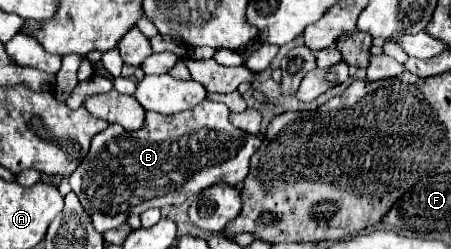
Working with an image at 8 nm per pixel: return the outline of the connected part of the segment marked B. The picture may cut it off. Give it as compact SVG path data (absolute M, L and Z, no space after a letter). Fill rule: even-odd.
M203 99L203 101L201 101L199 105L195 105L191 111L183 111L183 113L177 113L177 115L159 115L159 113L155 113L155 111L147 111L147 113L145 113L145 125L143 125L139 131L127 131L127 129L123 129L121 125L111 123L105 131L97 133L97 135L93 137L93 141L91 141L91 149L89 149L87 157L81 161L81 165L79 165L79 167L71 173L71 177L69 177L69 179L71 179L71 187L73 187L73 191L77 193L81 205L91 213L91 221L93 221L93 225L95 225L95 229L99 229L99 233L105 233L105 231L109 231L109 229L115 229L115 227L123 225L125 219L127 219L127 215L129 215L129 211L133 211L133 213L139 215L139 213L143 213L143 209L149 209L149 207L181 205L189 195L199 193L199 191L203 191L205 187L211 187L211 185L221 183L221 181L225 181L225 183L229 183L229 185L241 183L243 177L247 177L247 173L249 173L251 155L261 147L261 139L259 139L257 135L249 135L249 133L243 133L241 129L237 129L237 127L229 121L229 113L231 113L231 111L227 109L227 105L223 105L223 103L213 103L213 101L209 101L209 99Z

